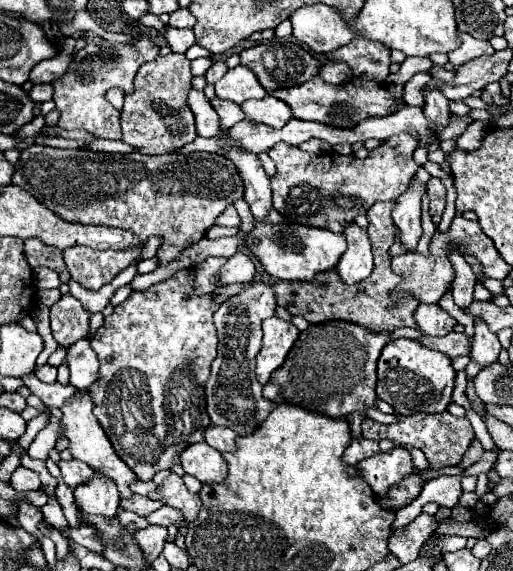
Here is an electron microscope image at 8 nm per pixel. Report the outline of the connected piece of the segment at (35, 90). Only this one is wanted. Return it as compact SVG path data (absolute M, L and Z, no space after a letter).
M40 83L40 85L34 85L30 89L30 97L34 103L44 103L44 101L50 101L52 99L52 83Z

